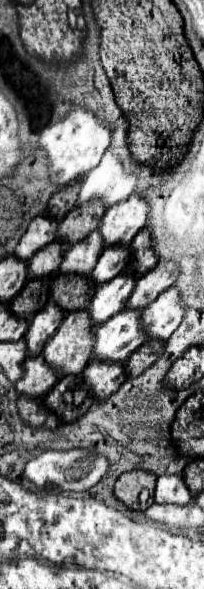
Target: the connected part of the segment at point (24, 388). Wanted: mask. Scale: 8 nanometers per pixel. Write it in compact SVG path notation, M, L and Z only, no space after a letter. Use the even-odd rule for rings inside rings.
M42 356L28 358L24 364L24 370L26 372L22 380L16 382L18 394L30 394L34 398L40 398L40 396L46 396L60 380L60 374L54 368L50 368Z

